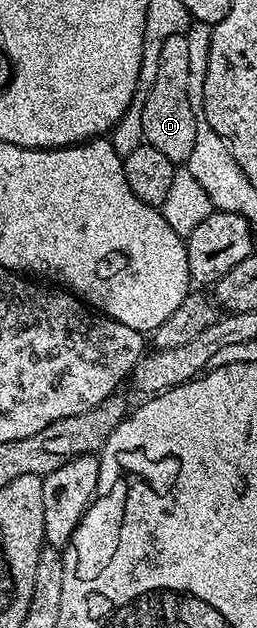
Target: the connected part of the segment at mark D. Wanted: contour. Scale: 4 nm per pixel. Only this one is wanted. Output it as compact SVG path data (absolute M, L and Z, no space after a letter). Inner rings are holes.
M171 34L166 40L166 44L162 44L162 52L158 59L158 76L154 76L154 84L142 98L143 141L149 146L158 148L158 152L162 152L162 156L166 156L166 160L177 164L187 163L190 152L194 152L194 132L196 131L197 120L190 108L190 100L188 99L190 63L187 39L187 34Z

